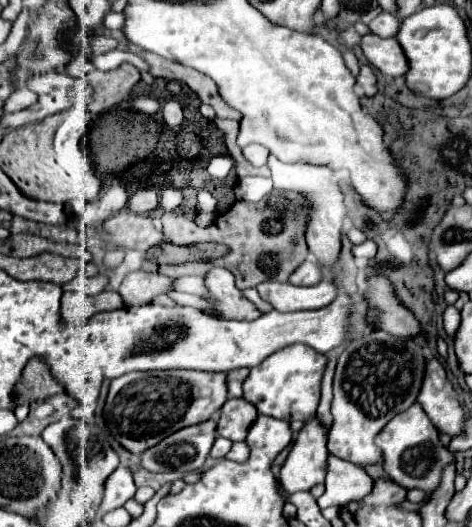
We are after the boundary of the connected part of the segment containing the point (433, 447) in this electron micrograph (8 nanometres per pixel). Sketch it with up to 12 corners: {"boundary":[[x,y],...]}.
{"boundary":[[420,403],[376,435],[382,467],[404,489],[440,485],[454,453]]}

